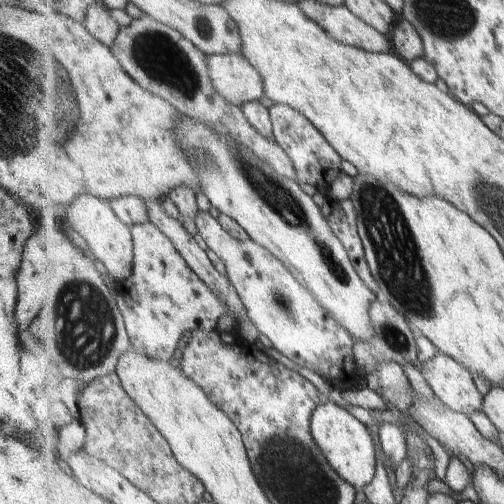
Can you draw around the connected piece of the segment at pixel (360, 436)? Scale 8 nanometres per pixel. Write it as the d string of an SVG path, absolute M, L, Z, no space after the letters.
M326 401L313 411L311 430L319 448L331 464L331 468L356 490L369 486L376 475L378 458L373 446L373 438L363 422L359 422L353 414L337 404Z

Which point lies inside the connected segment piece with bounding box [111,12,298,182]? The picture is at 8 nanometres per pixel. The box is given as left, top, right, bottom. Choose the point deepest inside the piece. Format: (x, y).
(162, 59)

